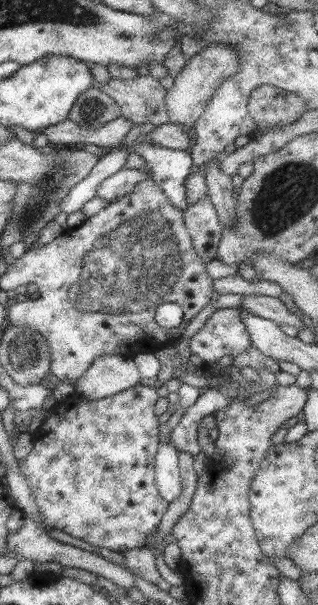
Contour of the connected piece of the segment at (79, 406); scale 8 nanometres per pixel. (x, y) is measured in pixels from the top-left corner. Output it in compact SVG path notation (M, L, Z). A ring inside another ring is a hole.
M141 381L103 399L85 400L69 394L49 409L40 426L30 433L31 450L24 459L18 460L19 473L29 483L45 527L117 553L145 547L145 539L155 531L169 504L159 495L155 485L153 464L159 447L154 409L157 398L155 387Z

